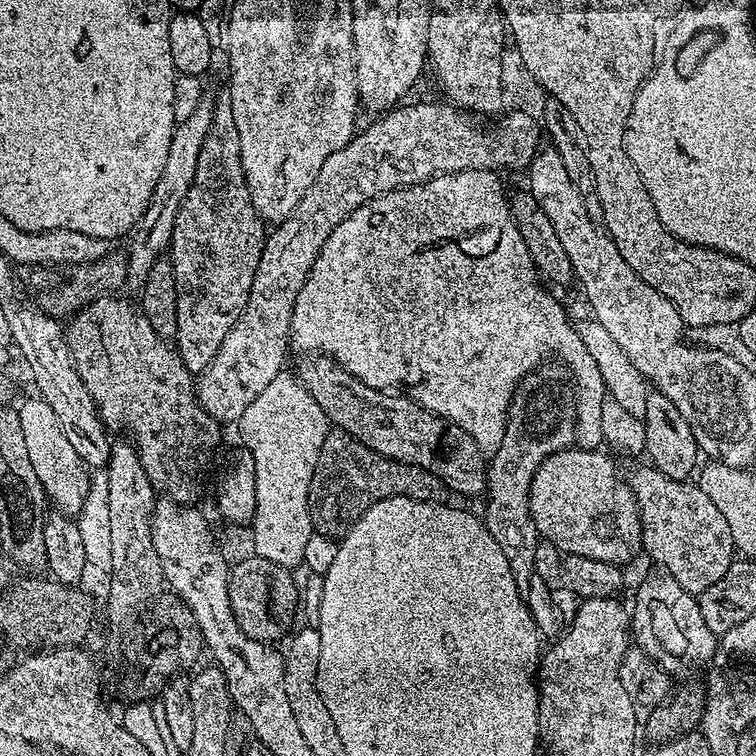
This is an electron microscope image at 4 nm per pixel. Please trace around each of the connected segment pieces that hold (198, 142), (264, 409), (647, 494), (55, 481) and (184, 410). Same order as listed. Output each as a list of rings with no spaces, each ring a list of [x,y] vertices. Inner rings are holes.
[[[206,98],[198,102],[194,114],[186,118],[186,122],[177,124],[175,134],[170,138],[170,154],[166,154],[166,166],[162,166],[162,178],[158,178],[158,186],[154,186],[154,194],[140,219],[138,227],[131,233],[132,245],[126,249],[128,257],[128,284],[140,290],[144,287],[150,270],[169,251],[174,234],[174,220],[178,218],[178,210],[182,210],[182,202],[194,182],[194,170],[198,170],[198,154],[202,154],[202,144],[206,142],[206,134],[210,134],[210,126],[214,122],[215,99]]]
[[[290,372],[278,373],[246,408],[236,427],[255,466],[256,513],[250,522],[251,551],[278,566],[296,570],[314,537],[308,495],[330,425],[318,402]]]
[[[644,462],[641,468],[636,468],[632,473],[627,473],[628,485],[636,499],[640,511],[640,525],[642,526],[642,548],[656,564],[661,564],[663,571],[676,579],[682,590],[699,594],[706,590],[706,586],[714,586],[726,570],[730,570],[734,559],[734,545],[730,526],[726,518],[722,518],[722,510],[710,502],[710,498],[695,483],[666,478],[651,463]]]
[[[34,396],[32,400],[20,406],[18,411],[26,450],[29,451],[34,472],[43,484],[45,495],[65,515],[77,515],[88,499],[91,488],[91,477],[84,461],[66,437],[66,432],[62,430],[61,422],[55,417],[54,410],[44,400]]]
[[[102,294],[71,317],[66,335],[72,361],[90,398],[96,403],[100,419],[108,426],[121,424],[132,434],[131,443],[135,445],[142,466],[155,487],[177,504],[195,505],[196,499],[204,492],[208,463],[220,444],[221,421],[206,414],[200,405],[200,399],[196,397],[194,374],[186,370],[179,351],[169,341],[154,334],[154,326],[150,326],[135,303],[127,304],[120,298],[116,294]]]

